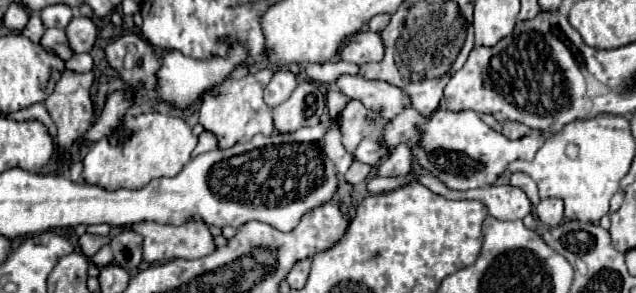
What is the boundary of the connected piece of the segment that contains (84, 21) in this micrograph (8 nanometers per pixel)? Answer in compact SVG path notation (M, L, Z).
M73 17L67 27L67 37L75 53L85 53L91 51L97 39L97 27L89 17Z

